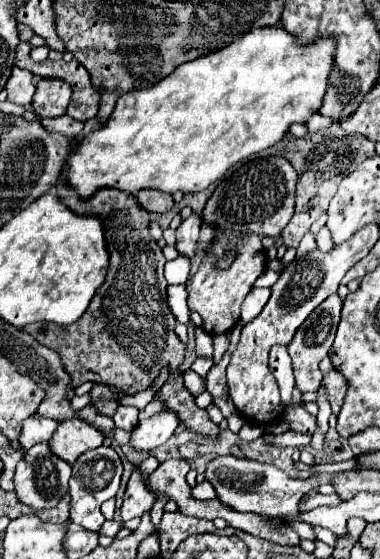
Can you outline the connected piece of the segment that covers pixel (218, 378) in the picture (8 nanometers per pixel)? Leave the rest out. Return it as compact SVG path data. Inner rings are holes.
M223 357L219 365L211 367L209 375L207 375L207 391L213 395L213 397L221 397L227 389L227 381L225 381L225 369L229 365L229 359Z

